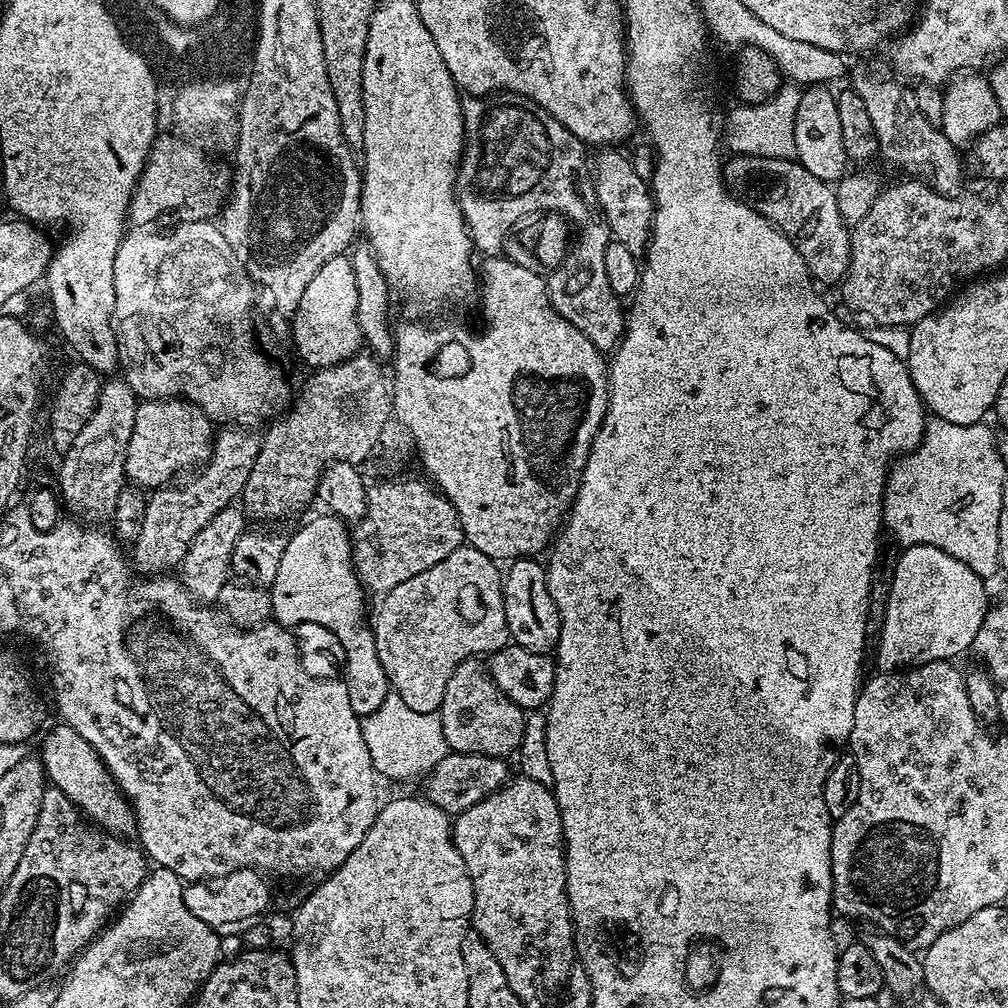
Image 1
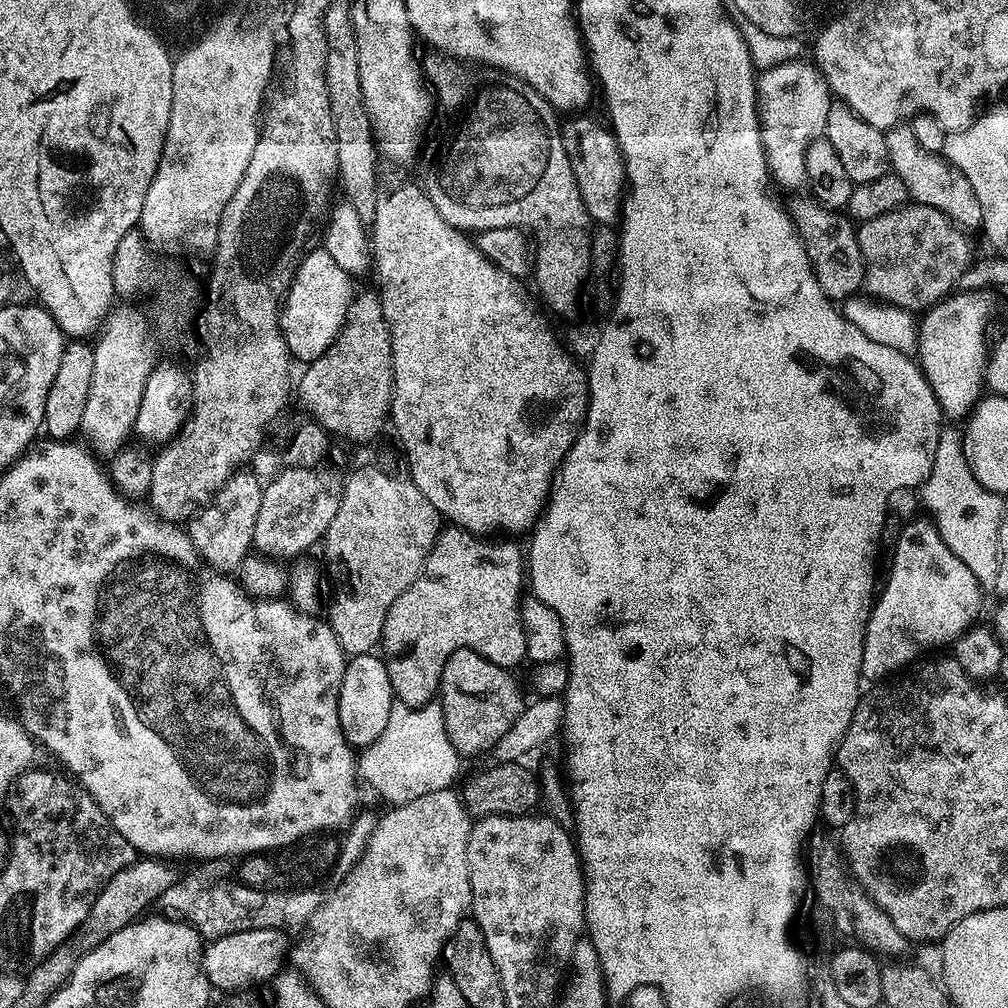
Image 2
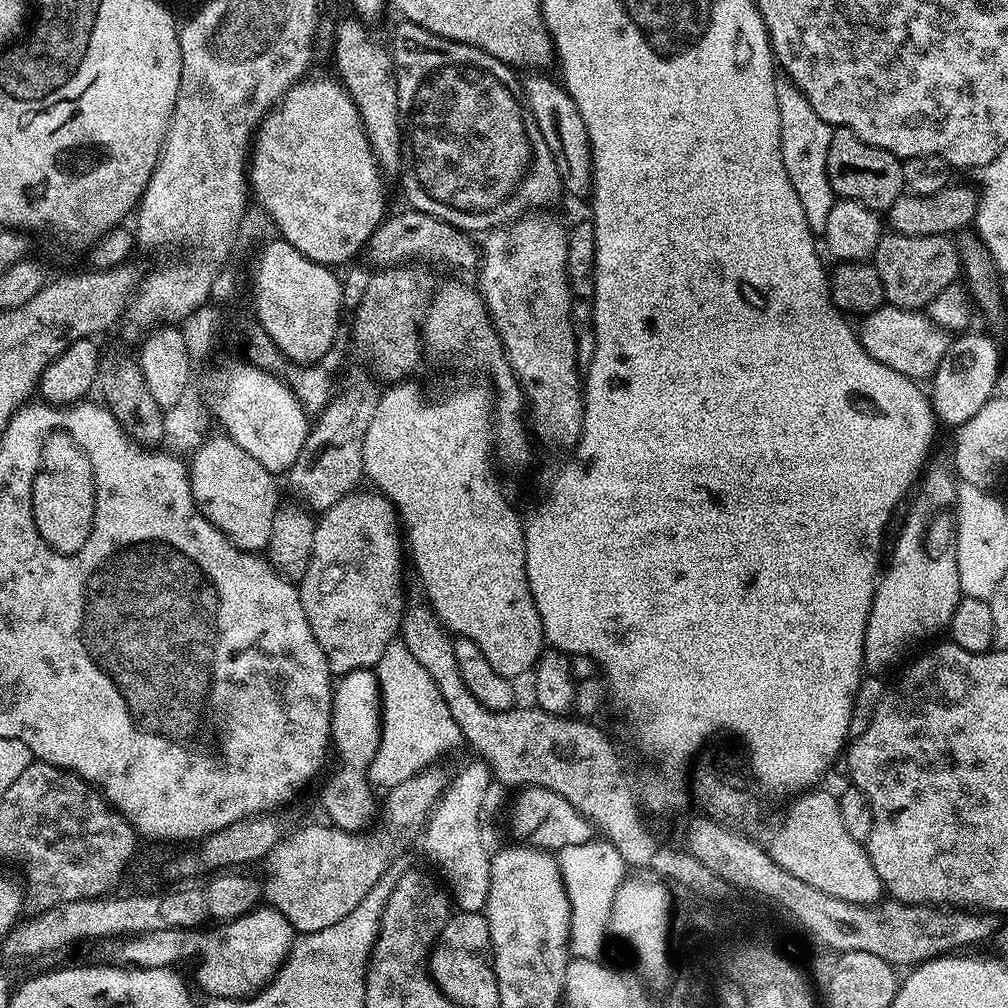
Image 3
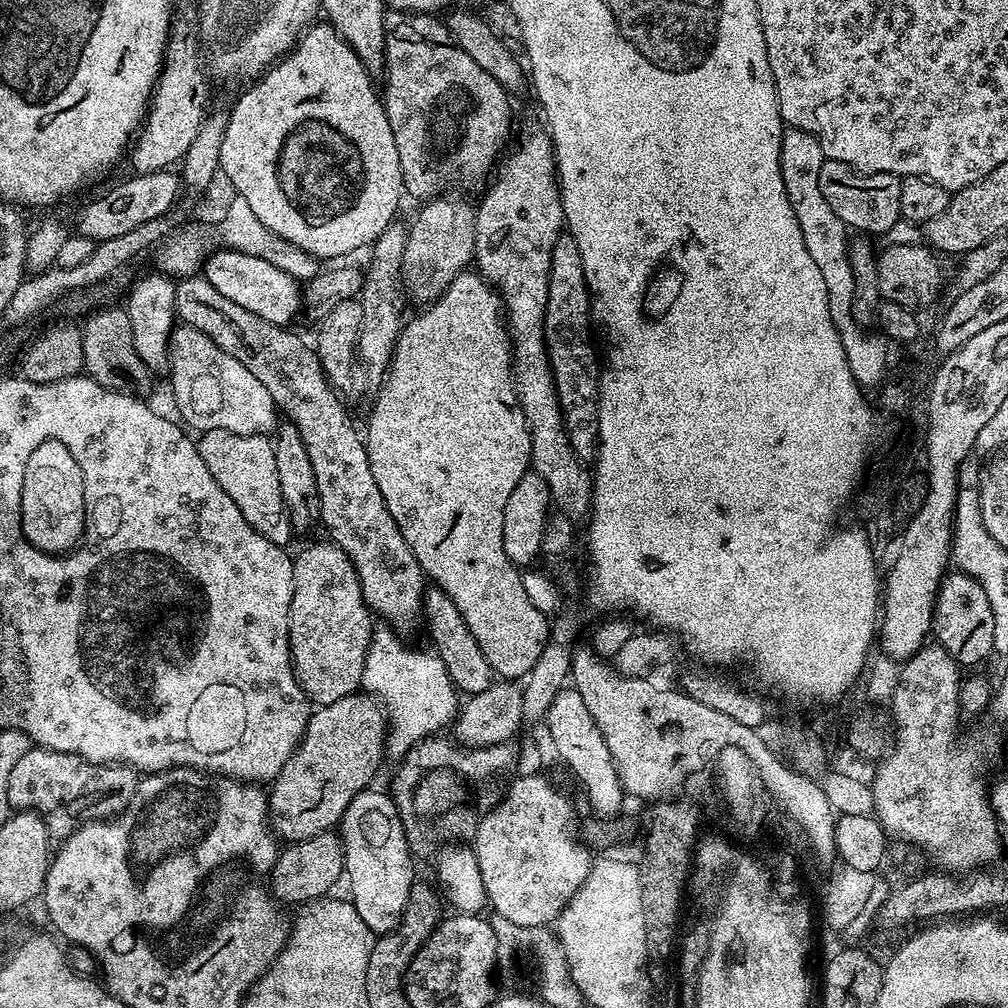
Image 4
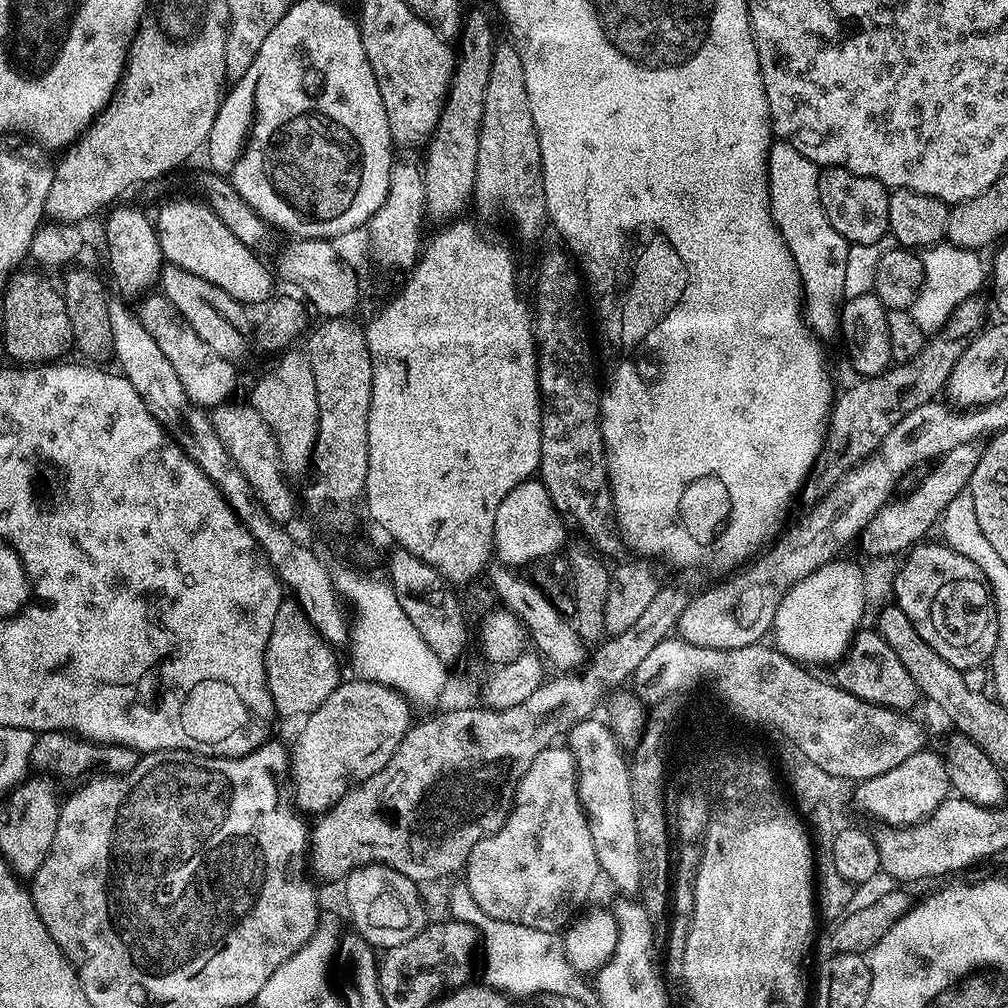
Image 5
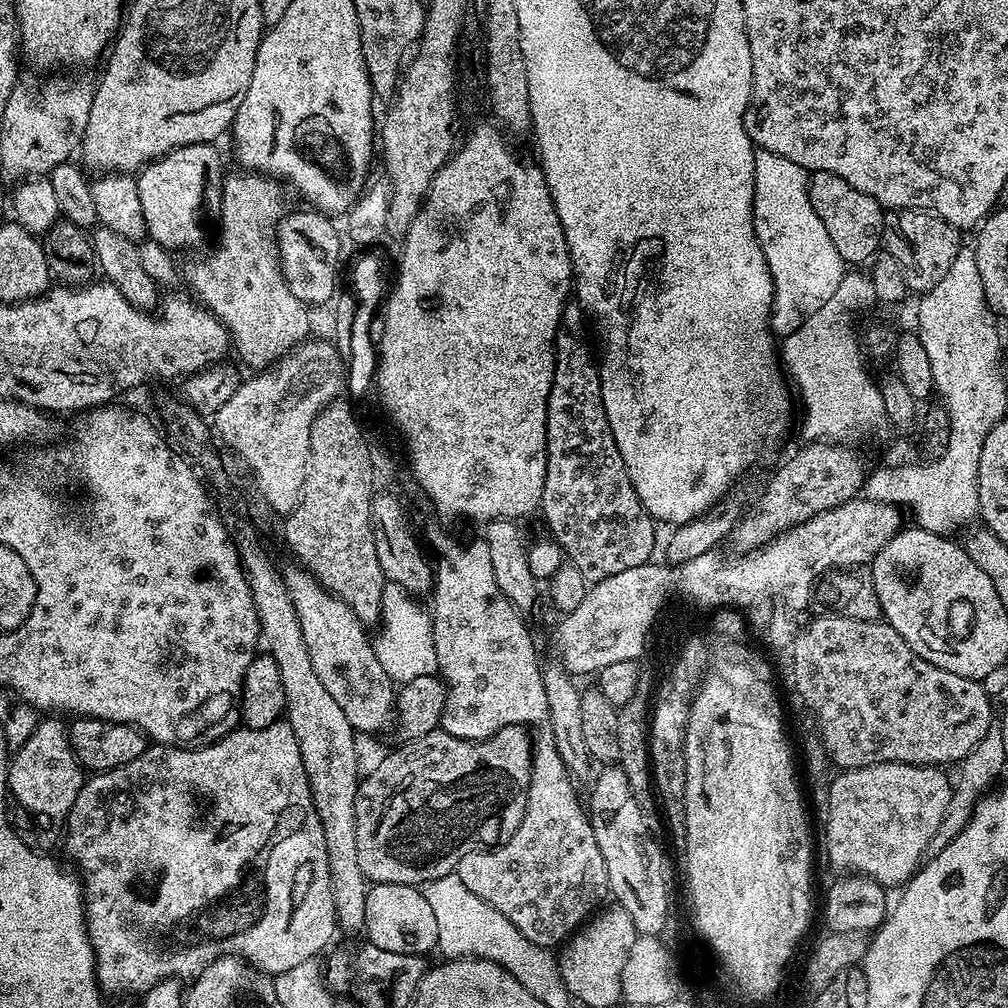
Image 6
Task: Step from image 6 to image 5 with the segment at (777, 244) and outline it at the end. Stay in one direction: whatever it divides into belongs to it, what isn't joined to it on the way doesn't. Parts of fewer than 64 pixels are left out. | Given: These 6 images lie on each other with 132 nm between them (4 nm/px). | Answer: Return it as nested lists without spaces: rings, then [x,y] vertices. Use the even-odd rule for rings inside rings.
[[[776,142],[768,150],[768,209],[800,275],[804,323],[813,337],[824,341],[840,331],[840,309],[846,299],[844,287],[848,284],[850,245],[838,230],[834,230],[834,226],[830,226],[822,210],[818,194],[820,174],[818,165],[798,154],[794,146]]]

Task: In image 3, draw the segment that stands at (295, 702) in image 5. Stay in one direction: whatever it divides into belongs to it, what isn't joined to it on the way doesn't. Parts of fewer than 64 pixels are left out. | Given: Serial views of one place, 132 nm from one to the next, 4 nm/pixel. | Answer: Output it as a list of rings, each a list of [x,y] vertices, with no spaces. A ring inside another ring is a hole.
[[[372,490],[360,491],[342,497],[316,520],[310,566],[306,566],[306,574],[298,582],[302,610],[306,610],[310,630],[314,630],[314,638],[326,654],[328,669],[334,674],[353,672],[359,668],[375,669],[386,646],[397,639],[406,607],[406,544],[396,509],[382,494]]]

